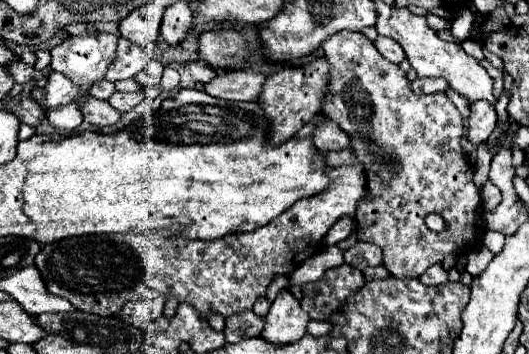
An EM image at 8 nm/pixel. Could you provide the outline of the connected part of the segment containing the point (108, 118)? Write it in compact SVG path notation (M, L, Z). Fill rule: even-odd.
M87 97L83 103L83 119L95 127L111 127L121 119L121 113L107 105L107 101L99 101L95 97Z

